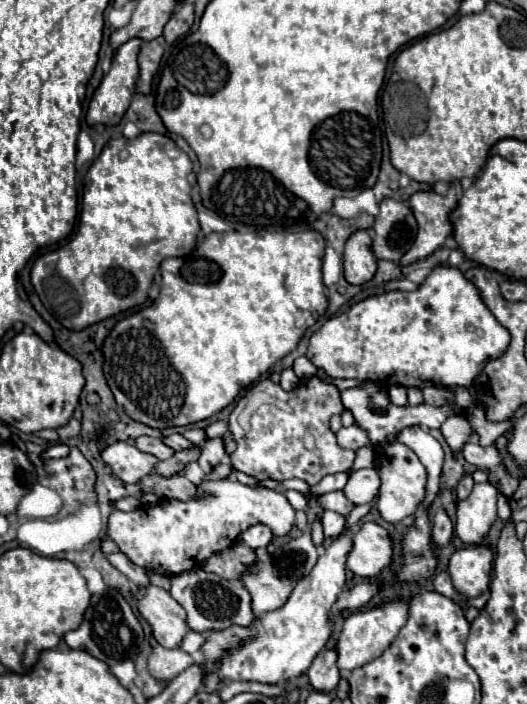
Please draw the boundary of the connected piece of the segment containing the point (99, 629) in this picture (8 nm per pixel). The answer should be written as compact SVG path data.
M105 589L103 593L93 595L93 601L85 611L83 623L79 625L79 629L67 631L63 635L63 641L71 649L83 649L93 657L97 657L99 661L107 665L115 665L117 661L129 659L129 655L131 659L137 657L137 647L141 647L141 641L143 641L143 629L135 613L131 611L129 603L125 601L125 597L113 589Z

